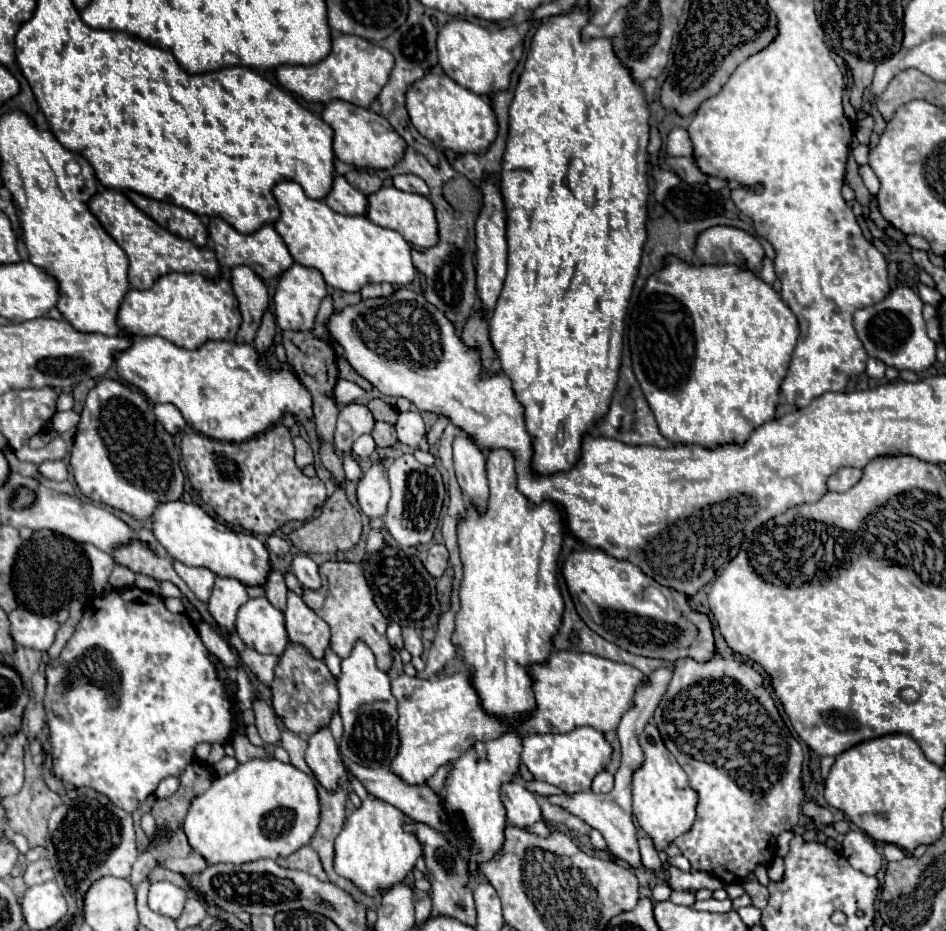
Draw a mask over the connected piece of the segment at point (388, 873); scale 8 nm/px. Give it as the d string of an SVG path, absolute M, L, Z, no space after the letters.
M359 780L349 782L361 798L361 806L345 820L341 834L335 838L335 872L351 880L365 896L381 896L413 870L415 860L423 854L423 844L403 832L403 820L411 820L395 806L369 796Z

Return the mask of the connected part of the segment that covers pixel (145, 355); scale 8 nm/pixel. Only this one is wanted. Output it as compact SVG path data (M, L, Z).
M129 336L129 338L131 346L115 354L117 374L129 384L143 390L151 402L175 404L183 412L187 424L193 426L199 434L225 442L243 442L249 440L251 436L257 436L259 432L265 432L271 424L279 422L285 412L293 412L299 416L313 414L311 394L307 392L307 388L303 388L301 380L283 368L277 372L269 368L259 368L255 360L255 348L249 344L209 340L197 350L185 350L159 336Z

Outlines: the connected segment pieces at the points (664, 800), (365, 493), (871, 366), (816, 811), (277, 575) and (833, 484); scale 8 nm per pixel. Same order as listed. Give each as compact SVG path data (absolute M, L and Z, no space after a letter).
M655 724L645 726L639 742L645 752L645 762L633 776L633 814L639 826L651 836L655 850L663 852L677 836L691 830L697 818L697 792L689 786L687 774L677 764L675 756L665 748Z
M381 464L371 466L357 484L357 500L369 518L381 518L387 512L389 502L389 484Z
M869 358L869 362L867 362L867 376L881 380L881 378L885 376L885 368L887 368L887 366L885 366L881 360L871 360L871 358Z
M805 802L803 808L801 808L801 812L803 812L805 816L817 820L817 822L823 822L823 824L831 824L831 822L833 822L833 814L831 814L827 808L821 808L821 806L813 804L813 802Z
M273 570L267 578L267 586L265 586L265 596L267 600L277 608L277 610L285 610L285 602L287 602L287 586L283 582L283 574L279 570Z
M839 468L829 480L827 480L827 488L831 492L845 492L849 488L853 488L859 480L861 480L863 472L859 468Z

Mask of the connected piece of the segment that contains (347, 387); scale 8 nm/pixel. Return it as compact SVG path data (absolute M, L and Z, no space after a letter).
M337 380L335 384L335 390L333 390L333 398L337 404L345 406L345 404L351 404L355 402L357 398L361 398L365 394L363 388L359 388L357 384L353 382L347 382L347 380Z

